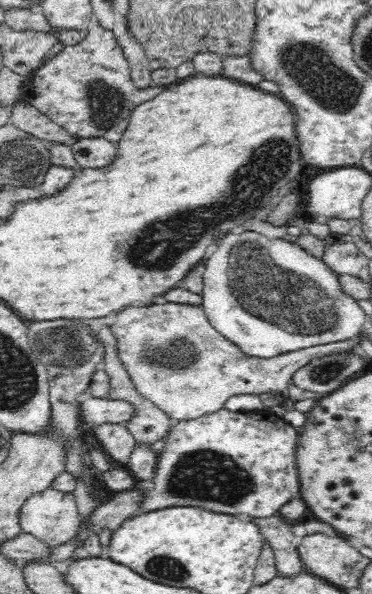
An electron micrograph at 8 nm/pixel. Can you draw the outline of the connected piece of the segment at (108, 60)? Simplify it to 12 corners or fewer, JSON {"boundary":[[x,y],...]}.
{"boundary":[[87,30],[26,78],[21,101],[73,137],[117,143],[139,89],[112,31]]}

